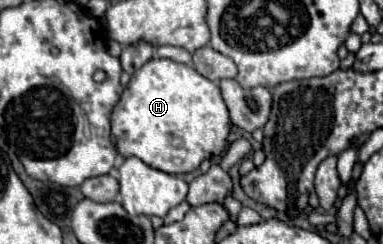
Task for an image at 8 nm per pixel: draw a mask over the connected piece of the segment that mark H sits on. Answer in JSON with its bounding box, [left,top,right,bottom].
[110,60,230,174]

